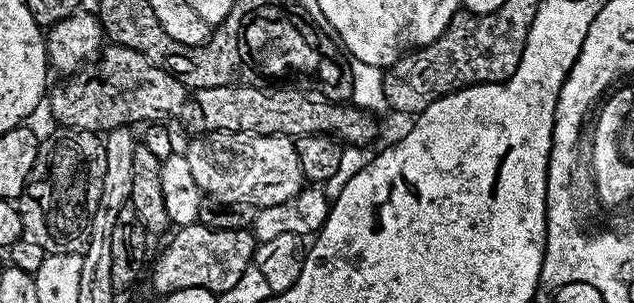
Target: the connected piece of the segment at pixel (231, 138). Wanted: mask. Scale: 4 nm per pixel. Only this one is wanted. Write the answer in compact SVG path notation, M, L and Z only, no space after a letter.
M208 131L186 148L194 180L202 194L226 203L250 203L257 207L282 203L305 188L302 163L298 163L296 142L291 137L257 133Z

